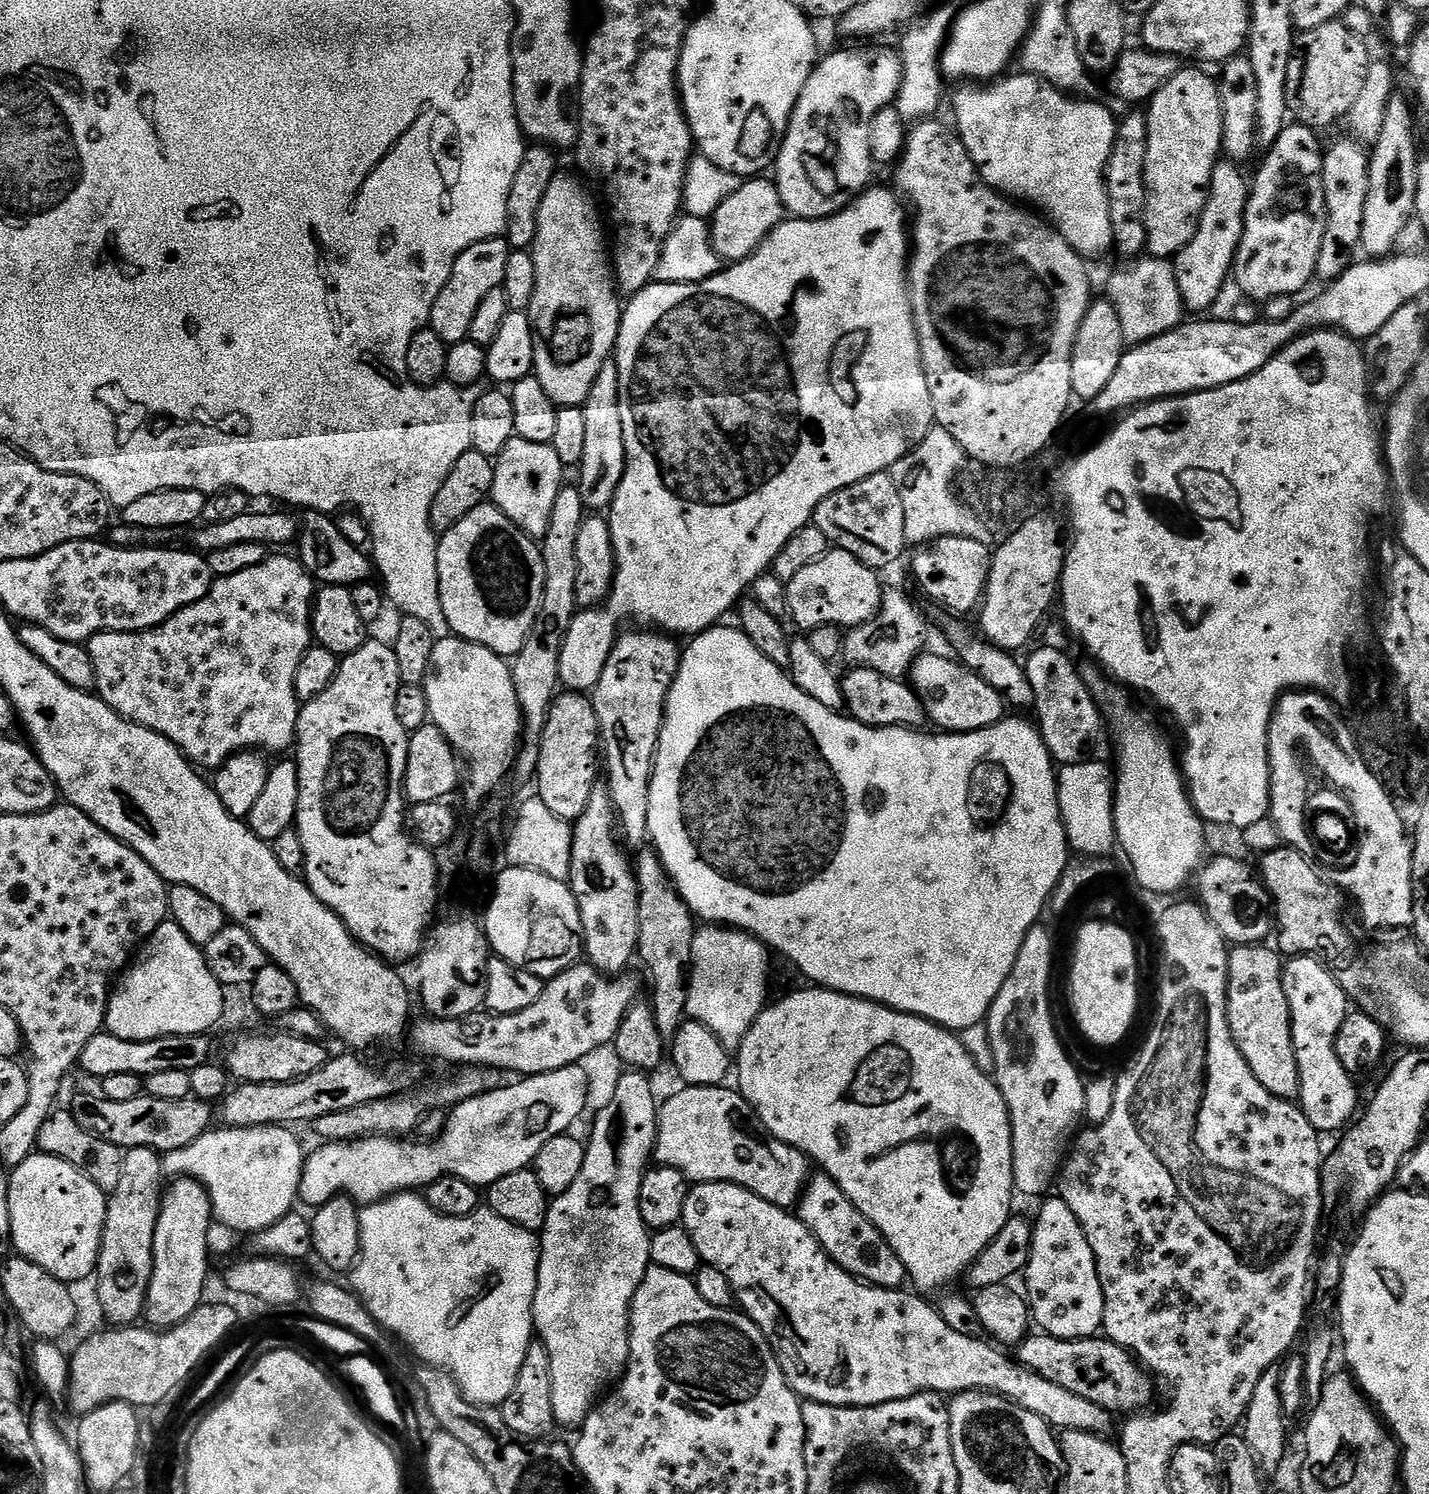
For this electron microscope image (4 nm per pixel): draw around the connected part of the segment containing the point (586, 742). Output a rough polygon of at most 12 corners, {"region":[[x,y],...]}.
{"region":[[583,692],[548,711],[534,777],[574,822],[602,776],[598,714]]}

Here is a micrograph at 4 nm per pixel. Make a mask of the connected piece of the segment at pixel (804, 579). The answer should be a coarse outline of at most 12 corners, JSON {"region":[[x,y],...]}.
{"region":[[833,547],[788,589],[788,616],[811,630],[876,617],[875,568]]}

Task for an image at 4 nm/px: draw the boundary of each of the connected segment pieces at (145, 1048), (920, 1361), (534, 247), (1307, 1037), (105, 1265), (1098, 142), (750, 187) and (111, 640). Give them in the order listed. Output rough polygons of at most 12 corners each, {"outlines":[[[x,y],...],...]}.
{"outlines":[[[101,1030],[80,1055],[92,1076],[209,1063],[207,1035],[123,1040]],[[689,1187],[682,1227],[801,1401],[997,1392],[1053,1430],[1113,1413],[874,1288],[799,1215]],[[547,187],[530,251],[534,375],[578,408],[622,300],[601,209]],[[1285,963],[1300,1109],[1339,1133],[1361,1107],[1336,1039],[1350,998],[1328,965]],[[130,1148],[108,1196],[96,1300],[143,1317],[166,1187],[155,1148]],[[1037,76],[957,87],[984,183],[1081,256],[1113,247],[1118,116]],[[748,178],[710,219],[724,262],[747,260],[783,224],[775,183]],[[295,555],[87,641],[200,770],[289,751],[318,584]]]}

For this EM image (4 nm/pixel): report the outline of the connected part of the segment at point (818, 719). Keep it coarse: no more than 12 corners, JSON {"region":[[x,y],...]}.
{"region":[[691,637],[650,844],[813,985],[987,1017],[1070,861],[1031,719]]}

